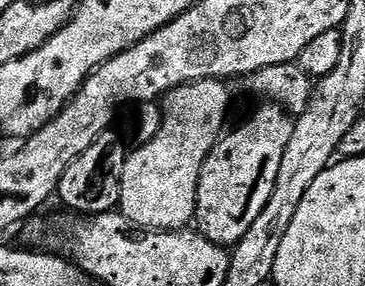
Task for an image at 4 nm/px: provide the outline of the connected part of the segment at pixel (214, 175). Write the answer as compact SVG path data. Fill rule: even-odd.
M274 103L260 105L263 106L240 129L220 136L205 159L197 183L194 228L205 239L224 247L235 246L269 203L285 147L293 139L295 122L291 114Z

